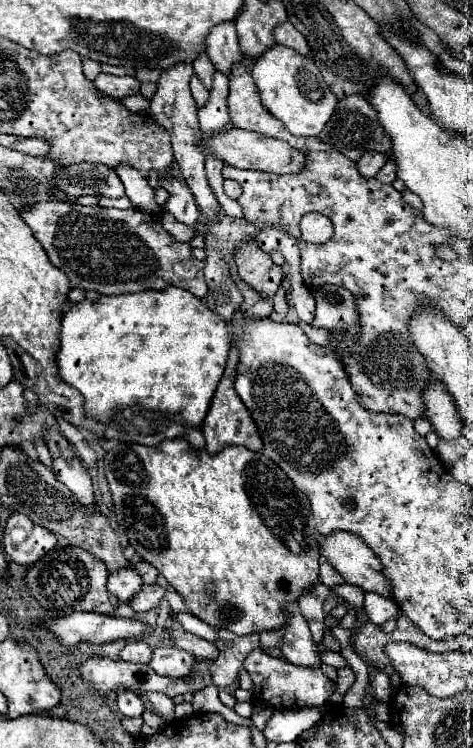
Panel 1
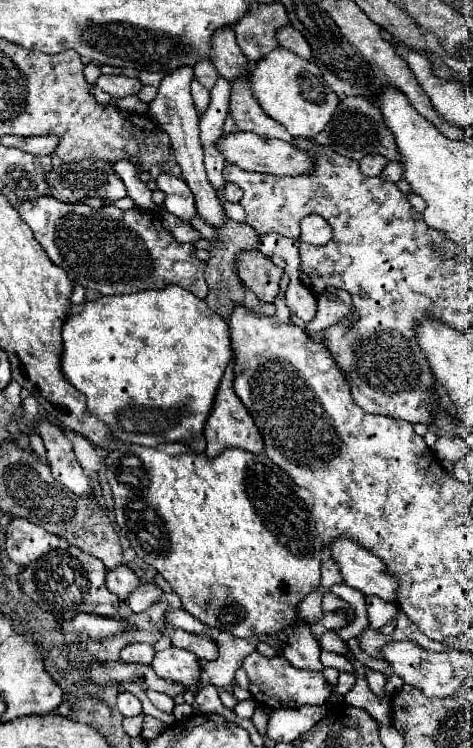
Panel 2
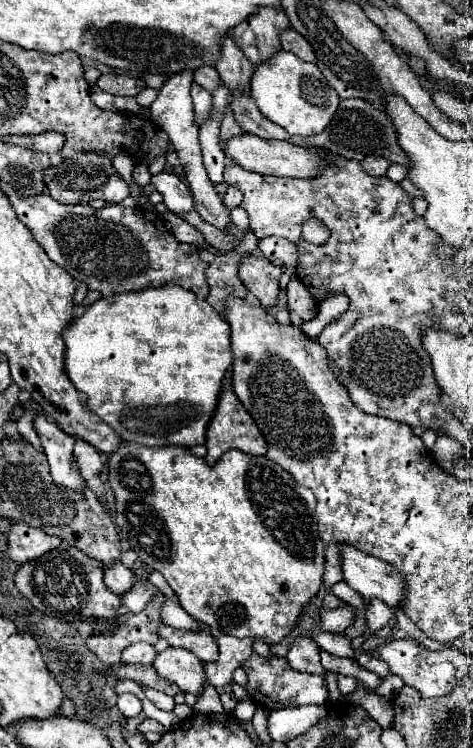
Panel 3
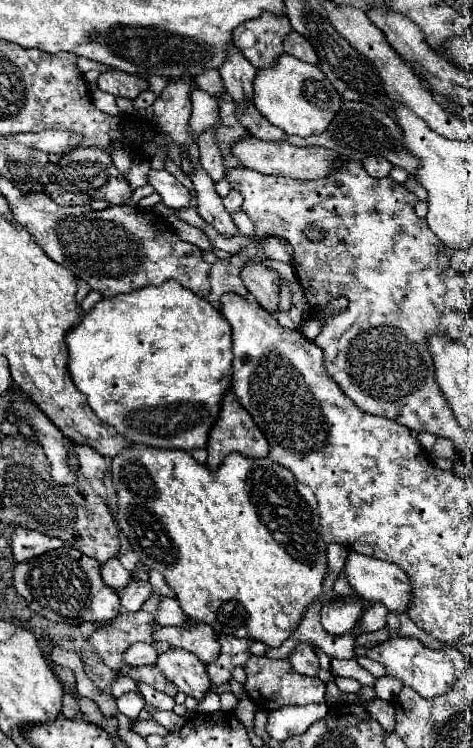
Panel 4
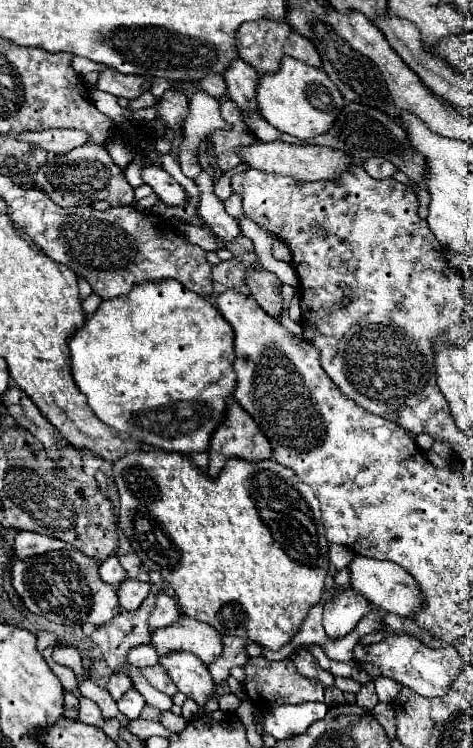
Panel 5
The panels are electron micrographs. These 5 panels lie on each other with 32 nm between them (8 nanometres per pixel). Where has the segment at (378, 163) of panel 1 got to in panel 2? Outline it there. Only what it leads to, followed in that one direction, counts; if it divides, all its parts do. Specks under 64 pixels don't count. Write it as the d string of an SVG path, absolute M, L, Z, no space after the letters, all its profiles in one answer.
M370 154L370 156L364 156L360 160L360 168L366 176L380 176L382 170L386 168L388 160L384 156L378 156L378 154Z

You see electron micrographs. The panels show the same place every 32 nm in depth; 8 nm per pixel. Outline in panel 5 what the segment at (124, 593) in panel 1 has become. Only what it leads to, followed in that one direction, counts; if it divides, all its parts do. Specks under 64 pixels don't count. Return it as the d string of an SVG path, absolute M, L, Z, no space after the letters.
M108 556L106 560L100 562L100 576L104 582L112 584L112 586L118 586L124 578L126 578L126 570L120 566L118 562L118 556Z

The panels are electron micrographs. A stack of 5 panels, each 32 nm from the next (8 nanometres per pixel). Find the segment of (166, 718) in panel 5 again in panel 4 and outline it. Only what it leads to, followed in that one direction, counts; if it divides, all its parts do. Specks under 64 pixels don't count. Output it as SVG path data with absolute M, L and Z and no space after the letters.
M158 710L158 716L154 716L166 730L170 730L170 732L174 732L174 730L180 730L182 728L182 724L186 722L182 716L178 716L178 714L174 714L174 712L162 712L162 710Z

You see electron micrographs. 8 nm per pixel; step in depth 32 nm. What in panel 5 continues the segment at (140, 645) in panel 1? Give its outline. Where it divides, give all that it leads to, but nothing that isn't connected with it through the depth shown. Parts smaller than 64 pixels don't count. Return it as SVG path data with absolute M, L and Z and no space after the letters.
M140 644L130 650L128 654L128 664L134 664L138 668L148 668L158 664L158 652L150 644Z

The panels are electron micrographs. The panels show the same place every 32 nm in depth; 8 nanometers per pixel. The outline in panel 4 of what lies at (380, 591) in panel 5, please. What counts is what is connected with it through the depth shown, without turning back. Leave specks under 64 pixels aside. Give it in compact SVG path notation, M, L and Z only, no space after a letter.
M350 552L348 556L348 562L346 562L346 568L344 568L346 576L348 576L348 582L350 586L354 588L354 592L358 596L362 596L364 600L368 602L376 602L376 604L382 604L386 610L390 612L398 612L398 614L404 614L408 612L410 608L410 598L412 598L412 582L410 578L406 576L406 572L392 564L392 562L384 562L384 560L376 560L376 558L370 558L370 556L362 556L362 554L354 554Z

